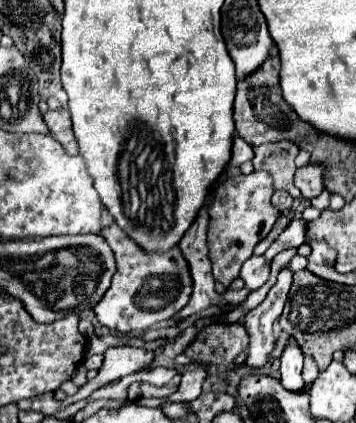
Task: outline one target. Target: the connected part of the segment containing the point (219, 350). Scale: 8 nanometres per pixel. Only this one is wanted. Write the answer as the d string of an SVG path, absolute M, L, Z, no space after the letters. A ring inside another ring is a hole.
M210 324L184 350L184 356L192 358L192 360L198 360L202 366L210 366L210 364L228 366L228 364L234 364L236 356L240 352L244 352L246 348L248 348L248 334L246 334L242 324Z

